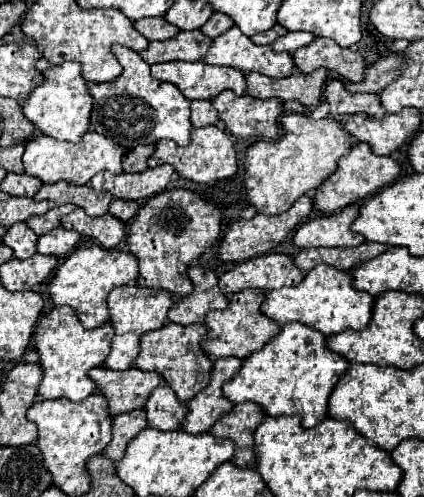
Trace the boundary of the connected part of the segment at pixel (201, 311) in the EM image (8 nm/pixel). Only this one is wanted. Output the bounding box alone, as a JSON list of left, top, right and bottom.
[168,265,228,325]

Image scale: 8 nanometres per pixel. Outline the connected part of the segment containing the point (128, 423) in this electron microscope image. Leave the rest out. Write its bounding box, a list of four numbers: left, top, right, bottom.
[104,409,146,461]

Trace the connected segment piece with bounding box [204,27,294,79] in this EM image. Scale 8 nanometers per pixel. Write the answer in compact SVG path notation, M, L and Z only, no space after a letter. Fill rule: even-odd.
M236 27L228 29L212 41L210 49L204 55L204 63L234 67L242 73L256 71L274 79L286 77L294 71L290 53L276 53L272 47L254 45Z

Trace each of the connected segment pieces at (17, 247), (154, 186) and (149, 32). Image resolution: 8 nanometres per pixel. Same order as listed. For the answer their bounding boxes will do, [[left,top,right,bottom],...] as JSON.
[[2,223,36,259],[90,165,174,199],[134,17,180,41]]

